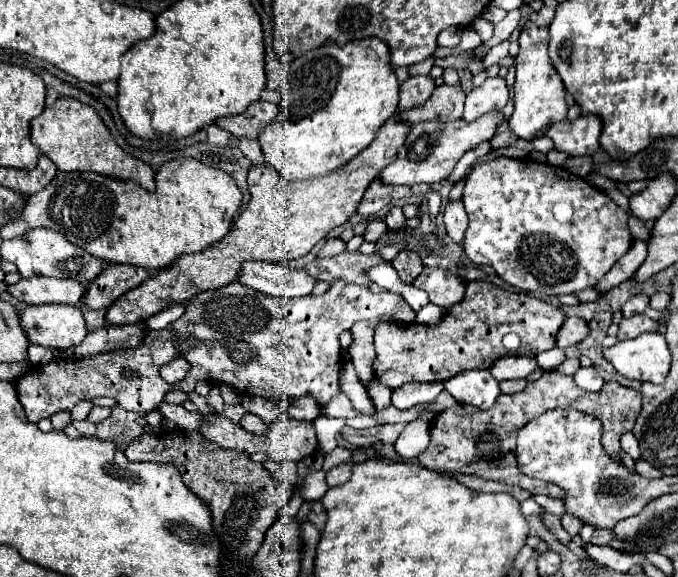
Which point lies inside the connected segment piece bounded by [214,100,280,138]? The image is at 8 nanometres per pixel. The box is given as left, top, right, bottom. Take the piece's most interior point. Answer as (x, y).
(250, 123)

